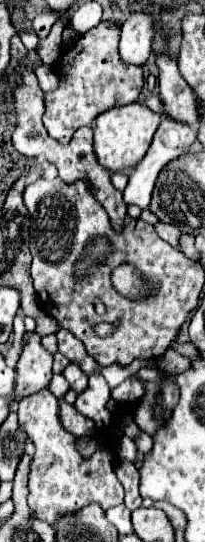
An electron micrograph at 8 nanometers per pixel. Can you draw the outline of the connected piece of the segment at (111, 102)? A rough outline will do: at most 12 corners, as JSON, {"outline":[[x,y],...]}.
{"outline":[[119,25],[61,47],[65,75],[43,125],[67,145],[107,109],[137,101],[143,71],[119,55]]}

